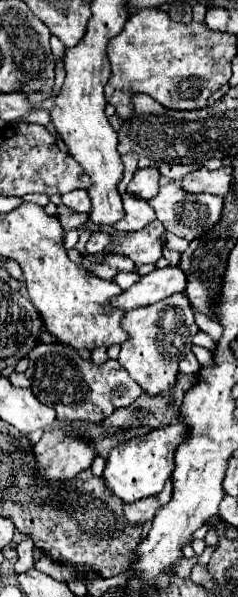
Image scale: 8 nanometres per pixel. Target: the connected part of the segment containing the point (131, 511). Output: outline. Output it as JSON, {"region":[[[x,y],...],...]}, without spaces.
{"region":[[[166,481],[164,491],[158,497],[148,497],[146,501],[138,501],[138,505],[124,505],[124,515],[132,525],[142,525],[152,521],[156,509],[166,505],[172,499],[172,481]]]}

